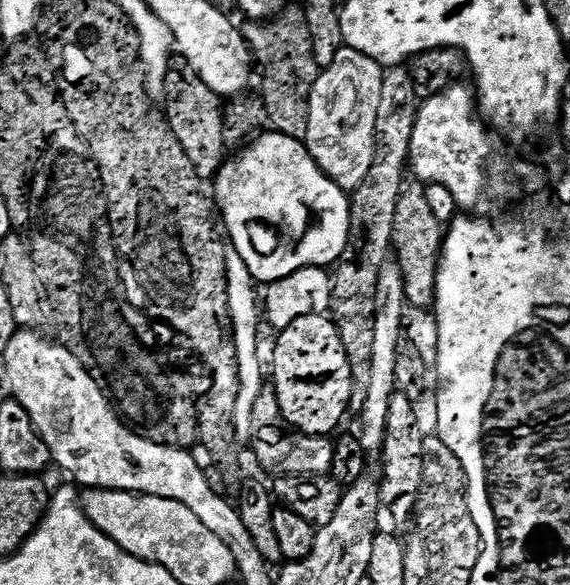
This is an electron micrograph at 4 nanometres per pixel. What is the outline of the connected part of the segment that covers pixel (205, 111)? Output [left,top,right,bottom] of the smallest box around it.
[163,57,227,181]

